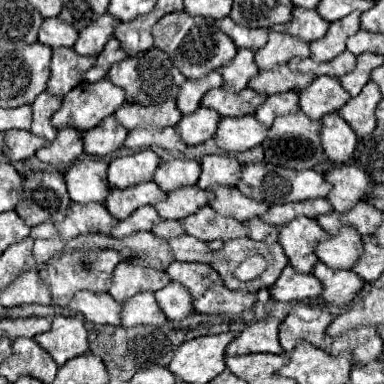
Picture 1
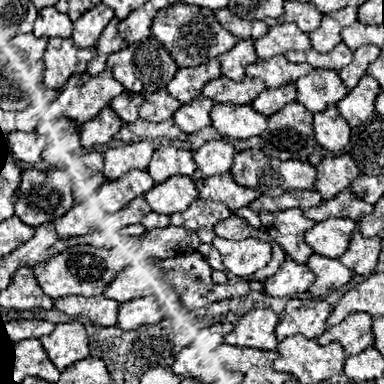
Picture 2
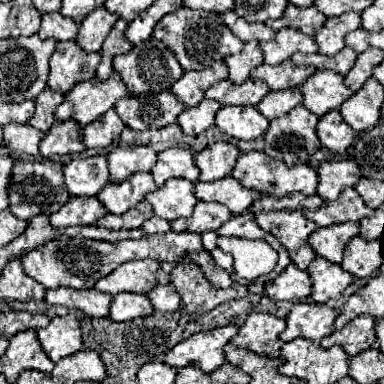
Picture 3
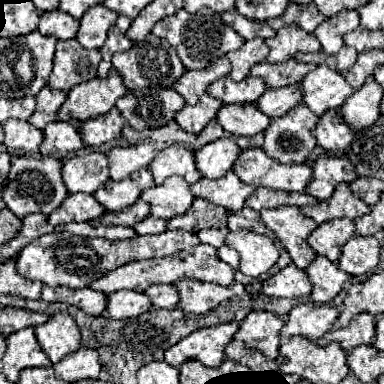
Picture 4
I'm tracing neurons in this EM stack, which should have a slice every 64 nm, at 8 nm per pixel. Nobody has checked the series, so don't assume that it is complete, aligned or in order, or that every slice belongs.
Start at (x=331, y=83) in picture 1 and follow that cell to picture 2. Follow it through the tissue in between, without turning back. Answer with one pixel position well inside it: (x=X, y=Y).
(x=321, y=88)

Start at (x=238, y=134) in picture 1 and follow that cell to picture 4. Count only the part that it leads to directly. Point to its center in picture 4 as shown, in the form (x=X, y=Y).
(x=249, y=120)

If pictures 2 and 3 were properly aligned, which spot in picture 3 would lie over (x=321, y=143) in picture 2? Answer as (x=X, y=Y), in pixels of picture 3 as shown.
(x=325, y=148)

